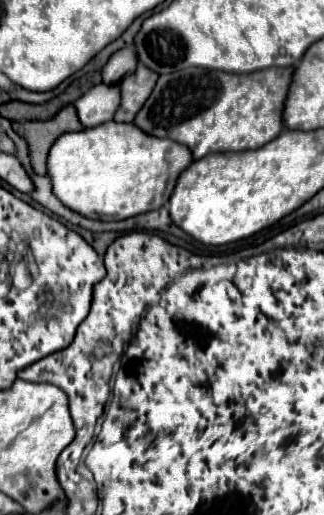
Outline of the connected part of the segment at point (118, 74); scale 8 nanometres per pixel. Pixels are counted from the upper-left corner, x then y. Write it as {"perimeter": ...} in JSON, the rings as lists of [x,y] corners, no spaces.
{"perimeter":[[[123,48],[115,52],[109,62],[103,66],[103,84],[119,84],[127,74],[135,72],[137,58],[133,56],[133,48]]]}

